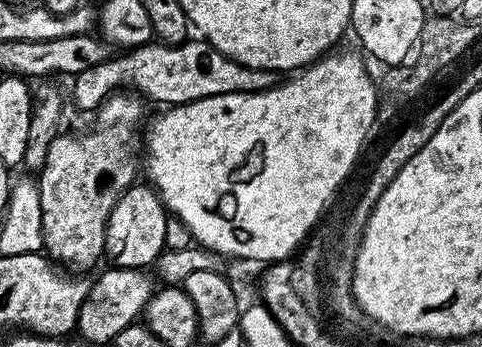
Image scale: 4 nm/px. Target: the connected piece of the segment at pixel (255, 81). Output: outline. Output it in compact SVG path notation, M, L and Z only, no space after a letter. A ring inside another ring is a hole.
M153 40L147 46L125 49L119 53L122 54L120 56L118 54L102 64L94 64L94 68L86 68L86 72L75 75L72 94L70 90L71 105L73 102L80 110L95 112L113 94L135 92L145 99L165 102L163 105L171 108L210 96L253 94L277 86L277 71L243 66L238 64L238 60L230 60L230 56L218 52L218 48L209 42L192 41L185 40L179 46L166 46Z

